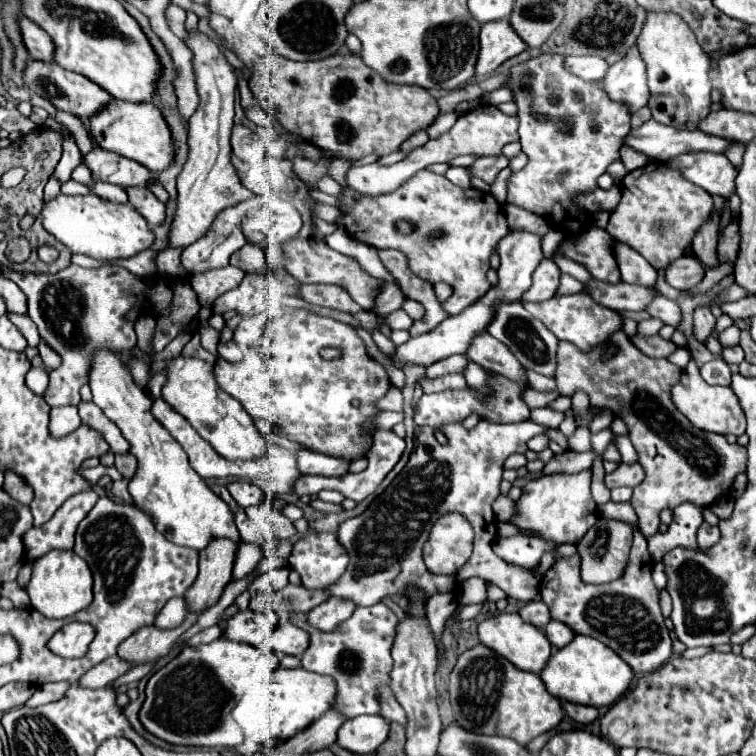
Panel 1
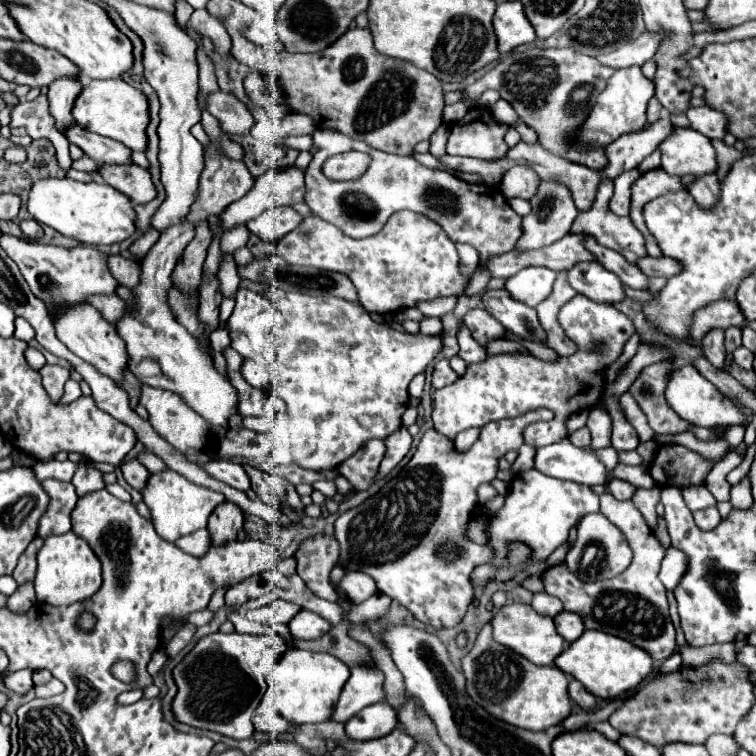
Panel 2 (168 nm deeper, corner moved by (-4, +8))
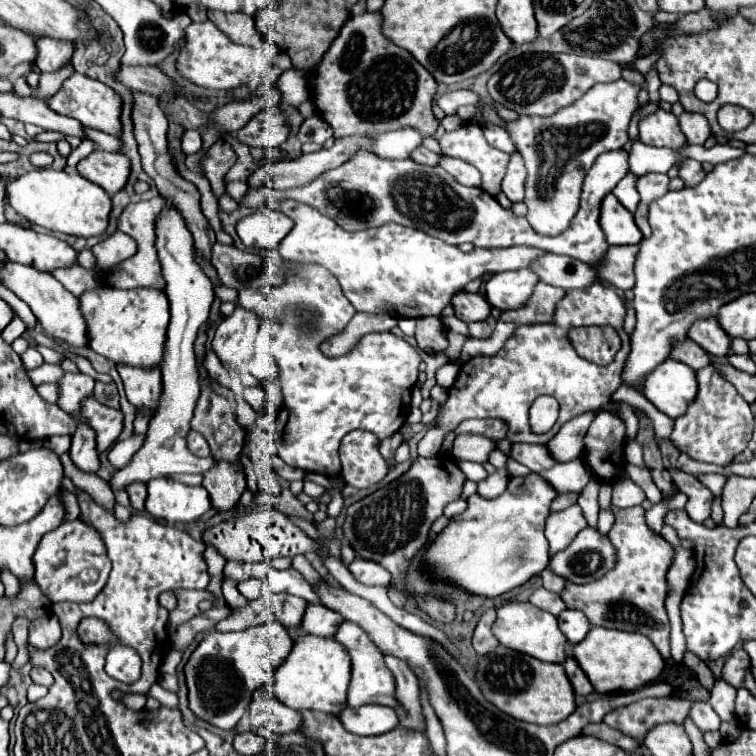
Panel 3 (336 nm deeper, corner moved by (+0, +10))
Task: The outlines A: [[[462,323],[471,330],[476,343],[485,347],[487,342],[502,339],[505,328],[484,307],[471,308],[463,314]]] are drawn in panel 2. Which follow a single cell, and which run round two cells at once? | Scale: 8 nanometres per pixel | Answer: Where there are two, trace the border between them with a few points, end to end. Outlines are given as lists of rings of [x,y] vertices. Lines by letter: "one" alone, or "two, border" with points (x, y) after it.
A: one

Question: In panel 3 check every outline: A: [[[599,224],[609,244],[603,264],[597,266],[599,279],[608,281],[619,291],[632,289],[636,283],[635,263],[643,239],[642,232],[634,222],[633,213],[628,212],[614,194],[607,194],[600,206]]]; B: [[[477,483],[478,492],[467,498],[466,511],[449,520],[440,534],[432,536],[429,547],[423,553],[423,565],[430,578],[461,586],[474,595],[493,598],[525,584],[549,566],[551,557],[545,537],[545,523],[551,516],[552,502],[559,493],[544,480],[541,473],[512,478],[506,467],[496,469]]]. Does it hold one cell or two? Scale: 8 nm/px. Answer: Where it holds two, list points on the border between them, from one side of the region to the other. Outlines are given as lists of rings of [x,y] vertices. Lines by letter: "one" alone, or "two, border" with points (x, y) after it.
A: two, border (638, 245), (623, 245), (609, 246)
B: two, border (511, 477), (505, 489), (498, 496), (488, 499), (477, 494)

